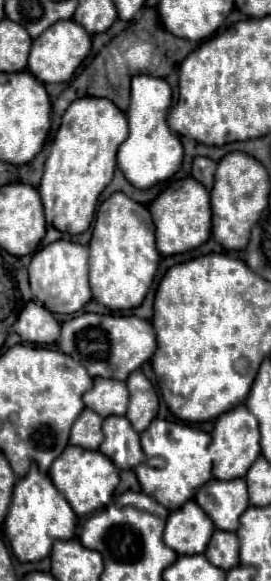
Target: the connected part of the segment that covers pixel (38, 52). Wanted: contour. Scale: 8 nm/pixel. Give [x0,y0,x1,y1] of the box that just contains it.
[29,20,91,82]

